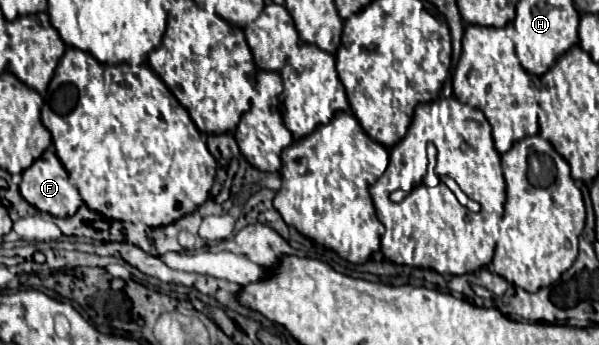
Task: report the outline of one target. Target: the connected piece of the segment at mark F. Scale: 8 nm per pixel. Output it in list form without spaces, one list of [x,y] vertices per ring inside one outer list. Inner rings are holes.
[[[50,145],[44,155],[34,161],[24,173],[22,173],[22,183],[20,183],[20,193],[22,197],[36,209],[46,211],[54,217],[70,217],[78,211],[78,207],[82,205],[82,199],[76,191],[76,187],[72,185],[66,169],[62,169],[62,163],[58,161],[58,155],[54,153],[54,147]]]

